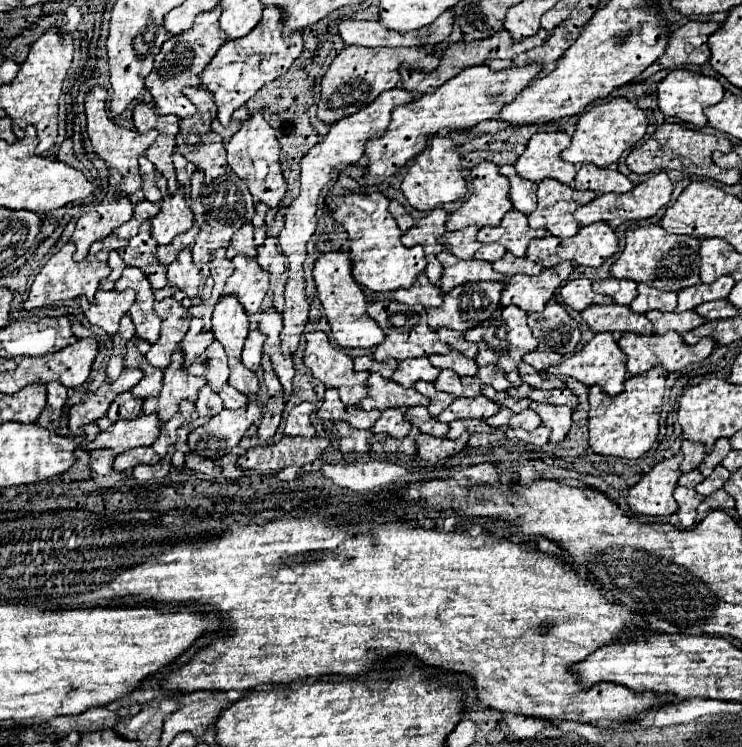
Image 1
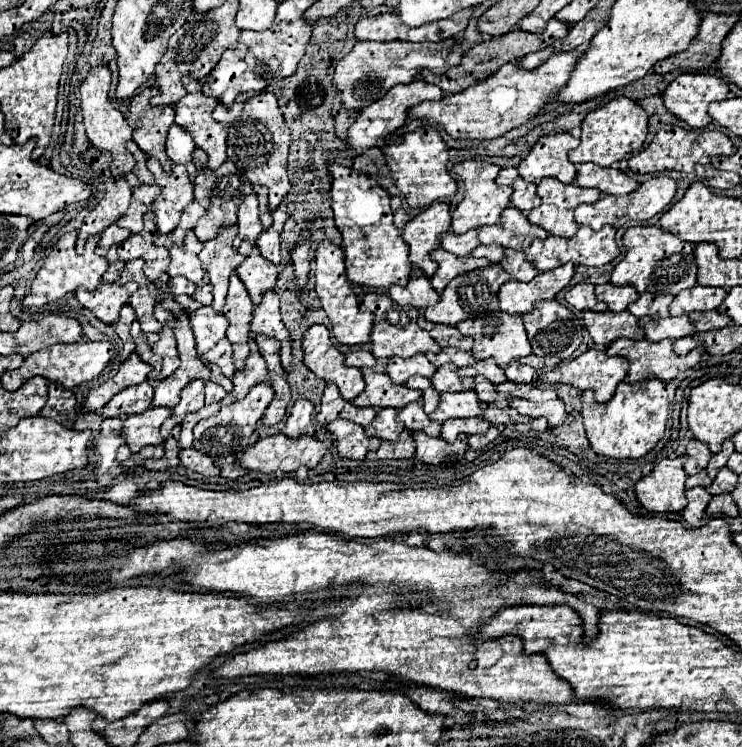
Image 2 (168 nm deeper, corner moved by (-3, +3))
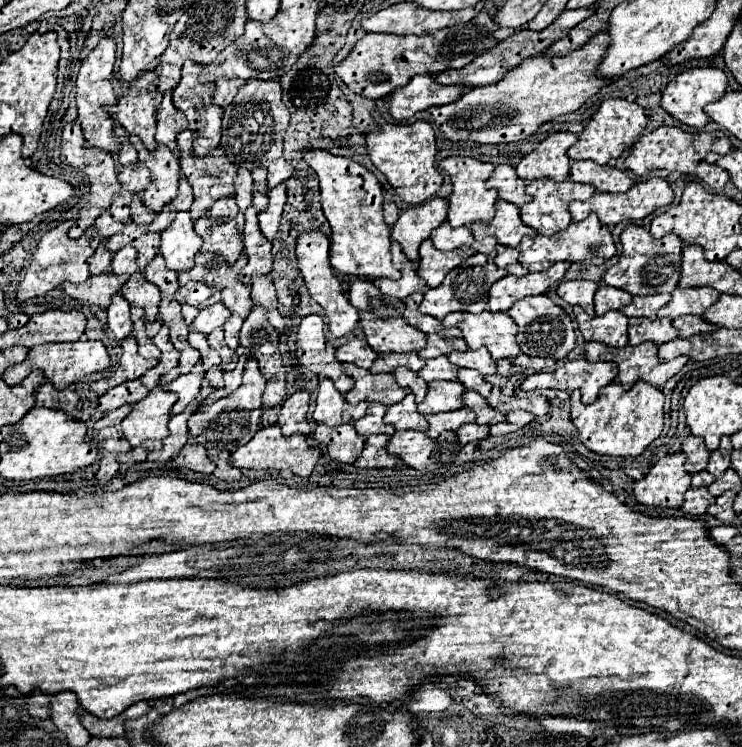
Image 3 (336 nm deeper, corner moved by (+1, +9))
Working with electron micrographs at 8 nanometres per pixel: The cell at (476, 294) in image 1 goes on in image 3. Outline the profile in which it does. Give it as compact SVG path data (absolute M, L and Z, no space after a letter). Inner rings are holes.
M475 253L471 255L465 263L461 263L459 267L451 269L451 273L447 273L445 281L441 287L435 289L427 289L423 303L419 305L419 311L425 315L431 315L435 319L443 319L447 313L451 311L469 311L469 313L481 313L487 309L487 297L489 297L489 289L495 281L499 281L501 277L505 277L507 271L499 269L491 257L483 255L483 253Z

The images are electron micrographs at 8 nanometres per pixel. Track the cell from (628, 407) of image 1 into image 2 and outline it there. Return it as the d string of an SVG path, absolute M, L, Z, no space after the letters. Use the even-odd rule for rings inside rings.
M643 379L637 383L621 381L617 385L615 395L607 403L597 403L593 399L593 391L585 391L581 395L583 401L583 423L591 443L591 449L605 457L615 459L639 459L647 451L651 451L657 441L663 437L667 415L669 415L669 401L663 381L659 379Z

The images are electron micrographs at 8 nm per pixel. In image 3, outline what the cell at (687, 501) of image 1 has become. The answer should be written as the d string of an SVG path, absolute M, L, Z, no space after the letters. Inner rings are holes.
M699 487L699 489L689 489L685 493L685 503L681 507L683 515L691 515L691 517L697 517L697 515L703 515L707 511L709 505L713 505L713 497L711 493L707 491L707 487Z

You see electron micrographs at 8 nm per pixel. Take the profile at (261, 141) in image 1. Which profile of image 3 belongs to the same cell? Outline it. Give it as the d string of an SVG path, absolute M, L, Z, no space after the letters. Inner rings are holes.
M249 79L239 93L235 95L233 103L223 109L223 137L221 147L225 149L229 161L237 167L255 169L259 165L267 167L267 183L275 187L287 181L293 173L293 165L283 159L283 135L289 125L289 111L281 101L281 85L279 81L263 81L263 79Z

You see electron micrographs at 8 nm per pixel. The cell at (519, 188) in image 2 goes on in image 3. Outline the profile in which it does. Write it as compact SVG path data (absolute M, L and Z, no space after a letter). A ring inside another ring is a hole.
M519 177L509 179L505 185L501 185L497 189L497 193L499 193L499 199L509 201L509 203L515 203L519 207L523 207L529 201L529 195L525 195L525 183Z

